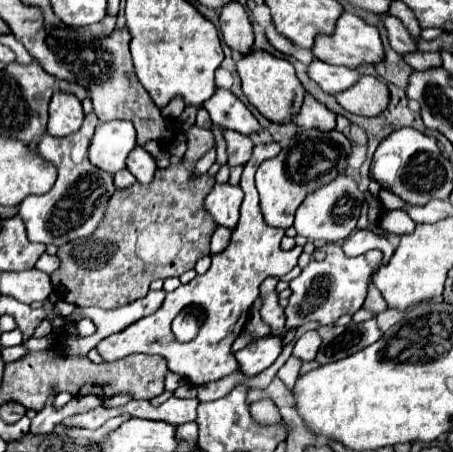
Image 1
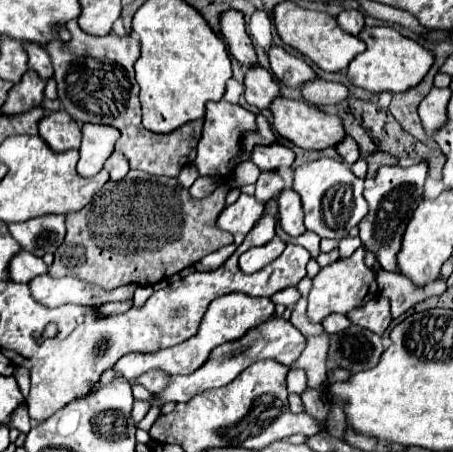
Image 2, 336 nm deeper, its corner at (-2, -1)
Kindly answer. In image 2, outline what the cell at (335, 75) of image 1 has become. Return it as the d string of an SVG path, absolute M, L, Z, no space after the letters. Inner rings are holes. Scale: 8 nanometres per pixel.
M272 45L266 51L266 55L270 59L270 69L272 69L274 77L284 85L300 87L302 83L306 83L310 79L316 79L316 73L310 69L310 65L304 59L286 53L278 45Z

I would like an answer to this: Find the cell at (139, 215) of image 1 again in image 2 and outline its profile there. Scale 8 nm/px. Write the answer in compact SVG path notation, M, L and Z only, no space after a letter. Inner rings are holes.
M128 171L120 181L108 181L98 195L94 195L84 209L66 215L66 239L54 253L54 263L48 267L50 277L78 277L90 283L98 283L106 289L116 289L120 285L154 285L182 269L198 263L208 253L230 245L232 235L216 227L216 219L226 207L226 195L230 187L220 185L204 199L194 199L176 179L154 177L144 171Z

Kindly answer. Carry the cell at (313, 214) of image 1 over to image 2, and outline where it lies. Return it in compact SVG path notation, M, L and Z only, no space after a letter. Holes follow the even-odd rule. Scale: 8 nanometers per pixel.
M322 157L296 167L292 189L302 199L302 209L306 213L306 219L304 219L306 229L314 231L318 237L344 239L348 231L354 229L368 211L366 199L362 195L364 181L358 179L350 171L350 167L346 167L342 161Z

